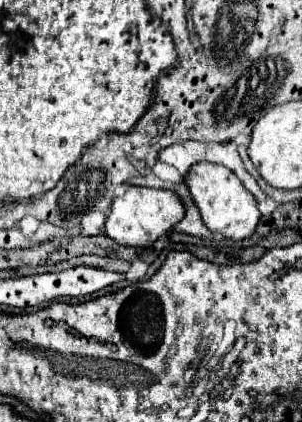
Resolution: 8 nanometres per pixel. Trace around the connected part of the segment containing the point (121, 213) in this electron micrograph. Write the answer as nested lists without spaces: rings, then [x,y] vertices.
[[[130,185],[124,195],[114,197],[114,201],[112,201],[110,215],[106,217],[106,235],[112,237],[120,245],[148,247],[160,235],[170,231],[184,217],[184,213],[186,213],[184,203],[180,201],[176,191]]]

